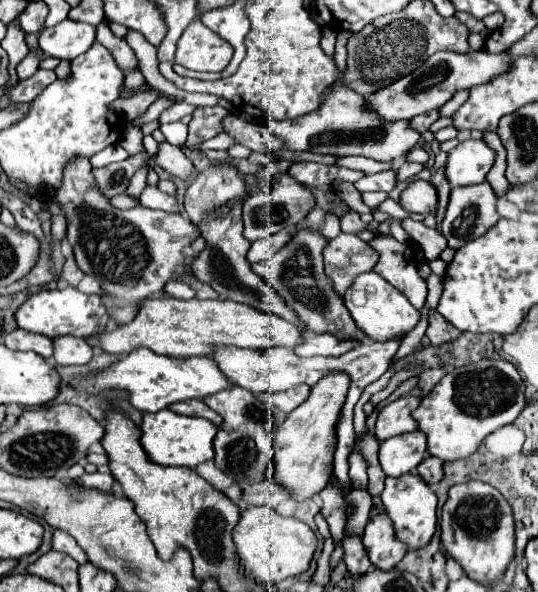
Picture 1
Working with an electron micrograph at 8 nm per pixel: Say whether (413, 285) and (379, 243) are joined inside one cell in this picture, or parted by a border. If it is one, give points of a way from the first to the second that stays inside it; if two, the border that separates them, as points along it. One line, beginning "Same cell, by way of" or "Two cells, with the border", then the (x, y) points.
Same cell, by way of (393, 266)

